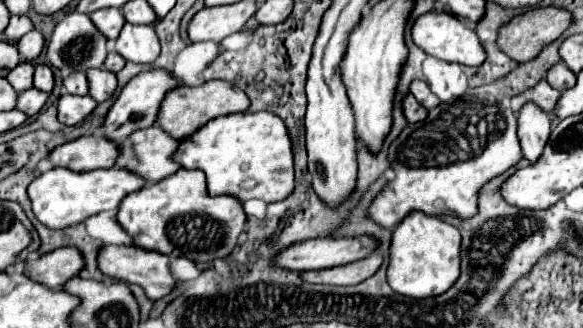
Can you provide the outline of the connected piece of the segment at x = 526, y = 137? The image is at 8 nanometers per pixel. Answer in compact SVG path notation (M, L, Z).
M526 102L518 112L518 138L524 156L534 162L542 154L550 136L550 118L534 102Z

